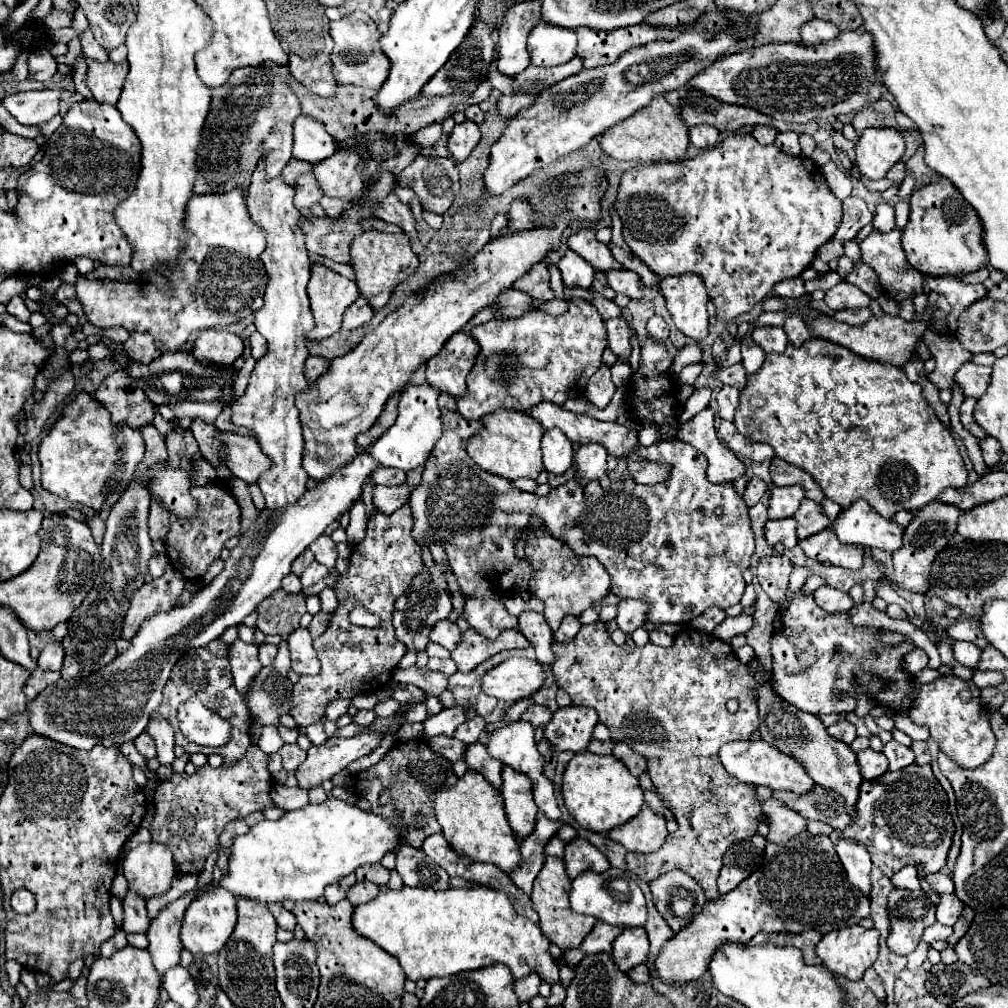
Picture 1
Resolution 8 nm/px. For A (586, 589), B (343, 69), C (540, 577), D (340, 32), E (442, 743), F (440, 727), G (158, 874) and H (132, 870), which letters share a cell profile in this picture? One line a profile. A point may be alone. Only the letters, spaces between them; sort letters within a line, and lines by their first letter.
A C
B D
E
F
G H

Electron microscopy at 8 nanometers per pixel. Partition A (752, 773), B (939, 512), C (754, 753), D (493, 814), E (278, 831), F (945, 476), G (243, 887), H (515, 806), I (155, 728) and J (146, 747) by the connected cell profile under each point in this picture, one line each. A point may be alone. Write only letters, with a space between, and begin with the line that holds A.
A C
B
D
E G
F
H
I
J

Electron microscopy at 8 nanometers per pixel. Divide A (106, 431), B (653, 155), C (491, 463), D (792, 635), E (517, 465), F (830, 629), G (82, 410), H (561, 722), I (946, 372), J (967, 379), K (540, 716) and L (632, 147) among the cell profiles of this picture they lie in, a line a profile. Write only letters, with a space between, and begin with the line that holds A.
A G
B L
C E
D F
H
I
J
K

